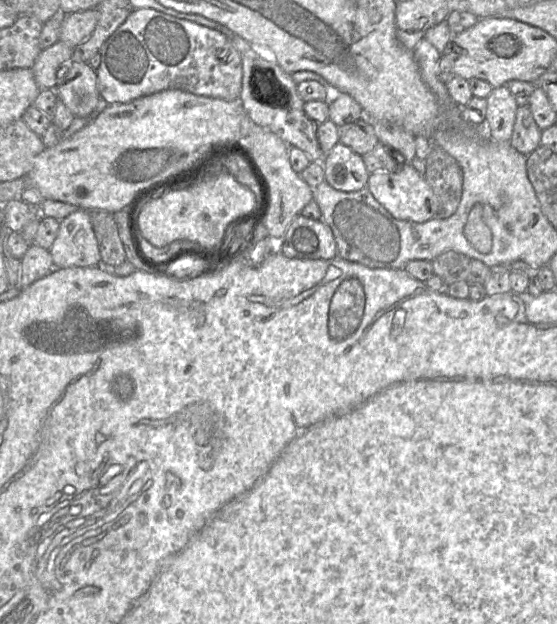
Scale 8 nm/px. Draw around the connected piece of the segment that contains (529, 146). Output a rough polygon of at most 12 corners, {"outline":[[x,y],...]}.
{"outline":[[518,107],[510,145],[528,156],[541,145],[530,108]]}

